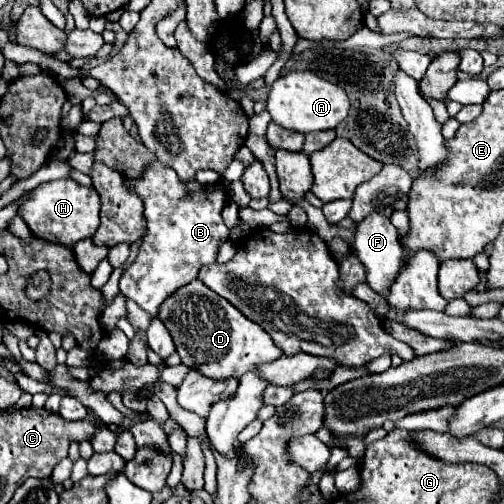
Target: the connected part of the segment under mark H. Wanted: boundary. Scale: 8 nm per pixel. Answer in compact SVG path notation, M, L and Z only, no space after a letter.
M61 178L43 182L33 192L29 192L29 198L19 204L17 214L25 220L25 224L37 238L71 248L75 242L91 238L95 234L95 230L99 228L99 208L99 194L93 188L85 188L71 178Z

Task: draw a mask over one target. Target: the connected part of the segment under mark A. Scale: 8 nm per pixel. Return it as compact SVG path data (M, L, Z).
M289 72L273 82L267 96L267 112L277 126L309 134L317 130L337 128L337 124L343 122L349 112L349 98L343 88L319 78L313 72Z

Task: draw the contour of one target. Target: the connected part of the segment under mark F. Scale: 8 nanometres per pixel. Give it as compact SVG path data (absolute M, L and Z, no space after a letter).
M379 212L369 214L363 222L357 224L357 232L355 232L355 240L351 244L357 254L359 260L363 262L365 270L367 270L367 284L375 290L375 292L385 292L397 278L397 270L401 268L401 256L403 256L403 248L399 244L399 232L397 228L391 224L391 220Z

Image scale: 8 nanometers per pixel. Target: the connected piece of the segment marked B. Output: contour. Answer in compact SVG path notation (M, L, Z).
M153 162L139 178L125 178L127 190L135 192L145 206L147 232L141 238L139 254L121 276L121 294L135 300L145 312L157 316L159 306L181 286L193 282L201 266L213 264L219 246L229 238L229 228L223 224L221 210L229 196L219 190L219 184L199 184L195 180L183 182L175 170Z

